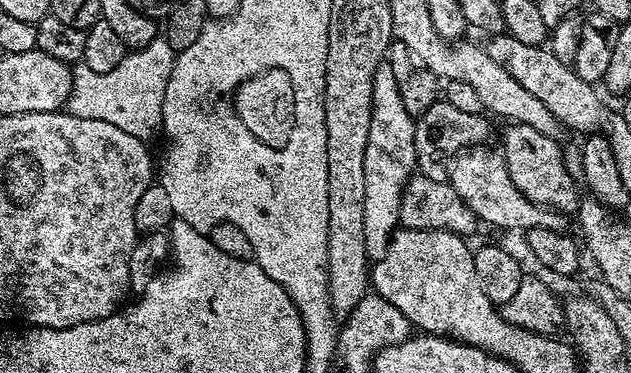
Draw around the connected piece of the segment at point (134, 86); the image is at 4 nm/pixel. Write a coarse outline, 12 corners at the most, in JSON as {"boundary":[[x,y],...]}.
{"boundary":[[165,38],[110,72],[76,65],[66,113],[151,140],[175,56]]}

